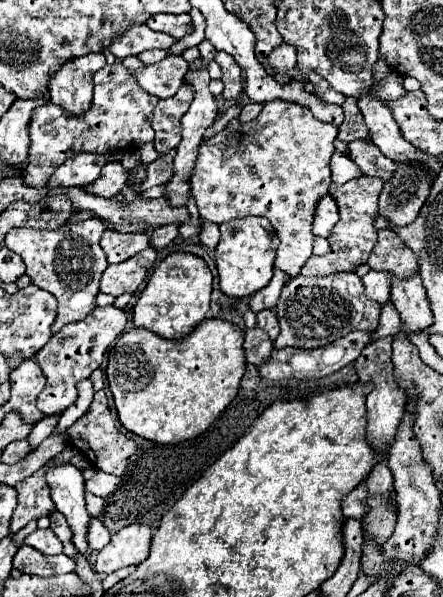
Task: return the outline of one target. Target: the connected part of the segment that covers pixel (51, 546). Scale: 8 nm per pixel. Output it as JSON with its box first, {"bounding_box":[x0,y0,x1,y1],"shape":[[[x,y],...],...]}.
{"bounding_box":[24,529,62,555],"shape":[[[36,529],[34,533],[30,533],[24,539],[24,545],[34,547],[36,551],[40,551],[44,555],[58,555],[58,553],[62,553],[62,543],[54,535],[52,529]]]}

